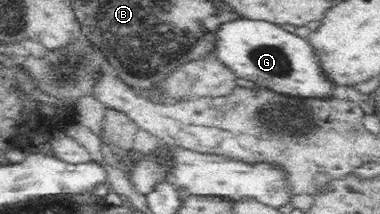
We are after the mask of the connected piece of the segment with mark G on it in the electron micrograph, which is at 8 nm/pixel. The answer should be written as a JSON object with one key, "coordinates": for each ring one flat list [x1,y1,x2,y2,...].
{"coordinates":[[238,17,221,23,217,32,213,30,213,44,208,55,229,67,237,78,251,80,275,93,321,98,331,96,335,88,320,72,318,60,305,38,261,19]]}

